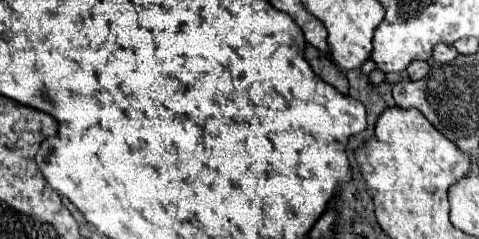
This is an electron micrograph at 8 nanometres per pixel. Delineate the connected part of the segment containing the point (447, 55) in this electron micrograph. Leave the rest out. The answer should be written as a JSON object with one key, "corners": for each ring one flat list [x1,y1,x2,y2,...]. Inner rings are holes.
{"corners":[[437,44,433,48,433,60,435,62,449,62,455,56,457,56,457,50,453,46,449,46,449,44]]}

